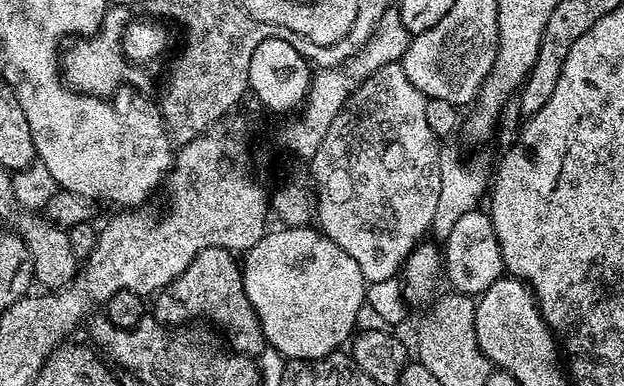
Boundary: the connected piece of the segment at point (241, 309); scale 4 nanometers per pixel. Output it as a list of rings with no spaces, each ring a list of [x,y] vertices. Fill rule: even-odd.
[[[227,247],[202,250],[165,288],[155,293],[155,319],[166,326],[184,326],[188,316],[205,316],[212,324],[221,324],[228,335],[231,351],[258,358],[264,353],[266,341],[254,306],[244,293],[244,274],[239,259]]]

